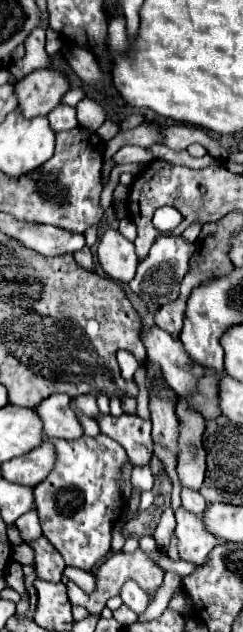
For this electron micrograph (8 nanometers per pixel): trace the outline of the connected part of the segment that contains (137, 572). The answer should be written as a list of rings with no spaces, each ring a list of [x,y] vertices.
[[[138,548],[136,552],[128,554],[128,552],[116,552],[112,556],[106,558],[104,564],[98,566],[96,570],[96,590],[94,592],[84,592],[80,586],[76,586],[74,582],[68,582],[68,596],[70,596],[70,602],[72,604],[78,604],[78,606],[84,606],[90,614],[100,614],[102,608],[106,606],[106,600],[113,598],[120,594],[122,590],[122,584],[128,582],[128,580],[134,580],[146,594],[154,594],[156,588],[162,584],[162,576],[164,576],[164,570],[152,560],[152,556],[148,552],[144,552],[142,548]]]

